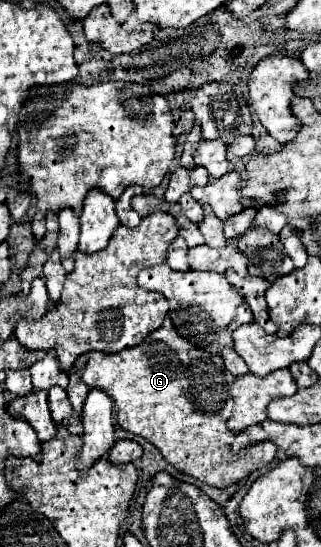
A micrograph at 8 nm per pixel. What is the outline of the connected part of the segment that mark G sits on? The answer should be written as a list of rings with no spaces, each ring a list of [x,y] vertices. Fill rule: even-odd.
[[[170,318],[142,346],[122,350],[120,354],[90,352],[82,380],[112,398],[120,428],[146,438],[178,472],[204,484],[228,488],[276,458],[278,448],[272,442],[260,442],[246,454],[232,452],[234,434],[226,422],[232,414],[230,386],[234,376],[224,368],[222,356],[190,346],[174,330]]]

